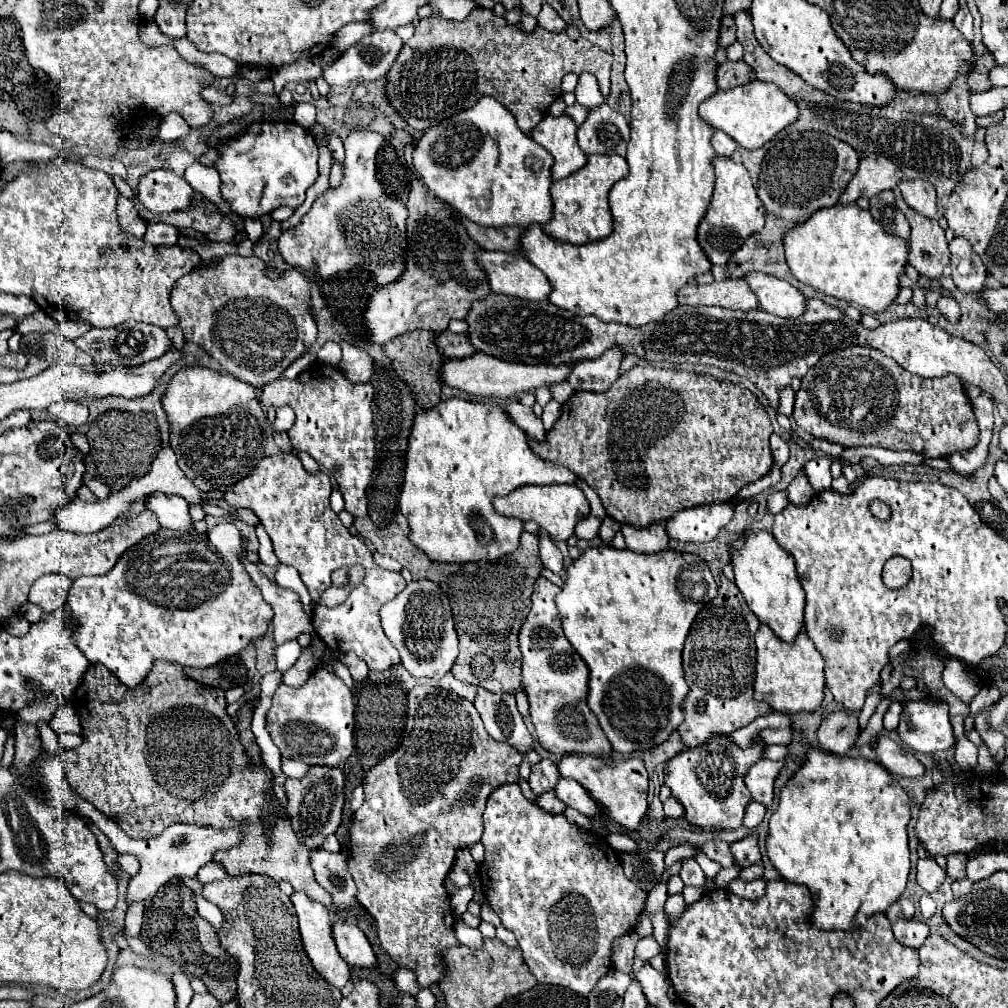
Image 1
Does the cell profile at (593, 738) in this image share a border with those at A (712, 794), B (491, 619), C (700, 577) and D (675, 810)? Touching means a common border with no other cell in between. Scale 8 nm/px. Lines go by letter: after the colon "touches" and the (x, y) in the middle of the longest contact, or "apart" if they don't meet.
A: apart
B: touches (520, 630)
C: touches (588, 674)
D: apart

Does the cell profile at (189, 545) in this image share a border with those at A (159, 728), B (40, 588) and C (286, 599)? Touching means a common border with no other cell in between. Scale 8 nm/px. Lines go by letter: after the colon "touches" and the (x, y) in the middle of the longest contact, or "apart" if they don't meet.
A: touches (146, 676)
B: touches (68, 592)
C: touches (254, 580)

